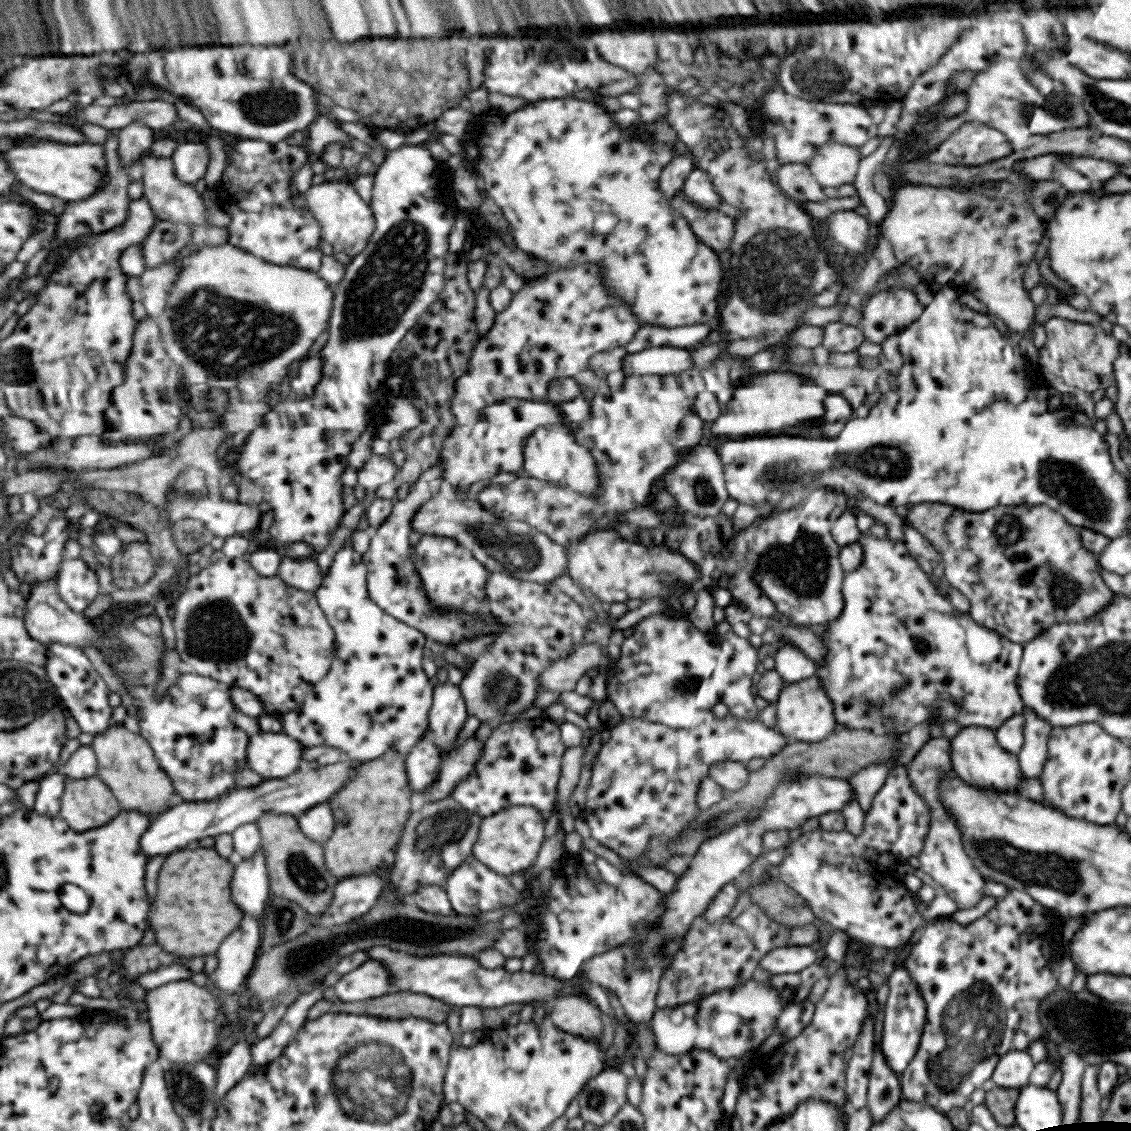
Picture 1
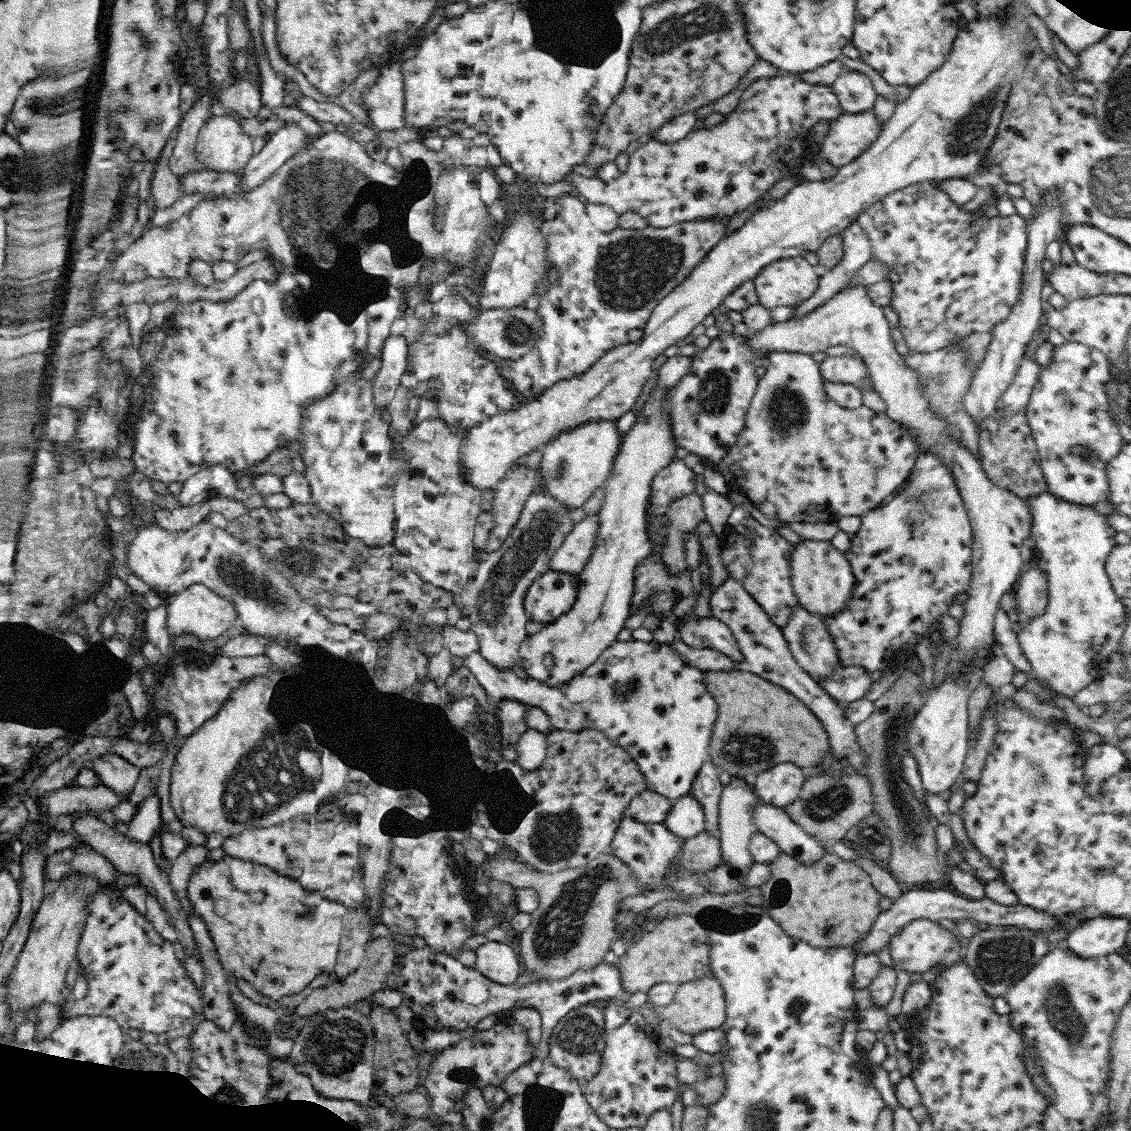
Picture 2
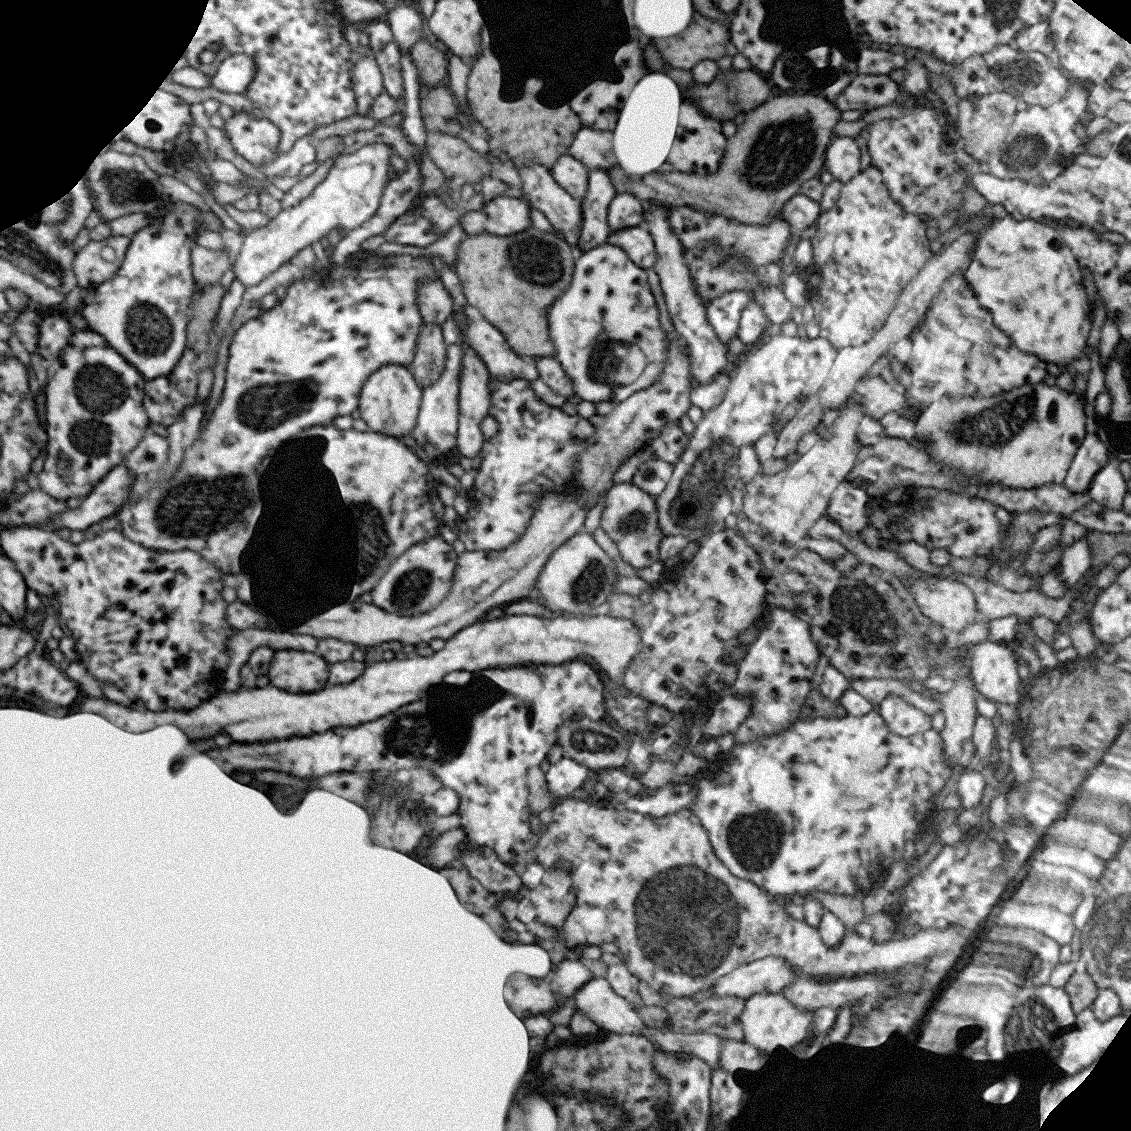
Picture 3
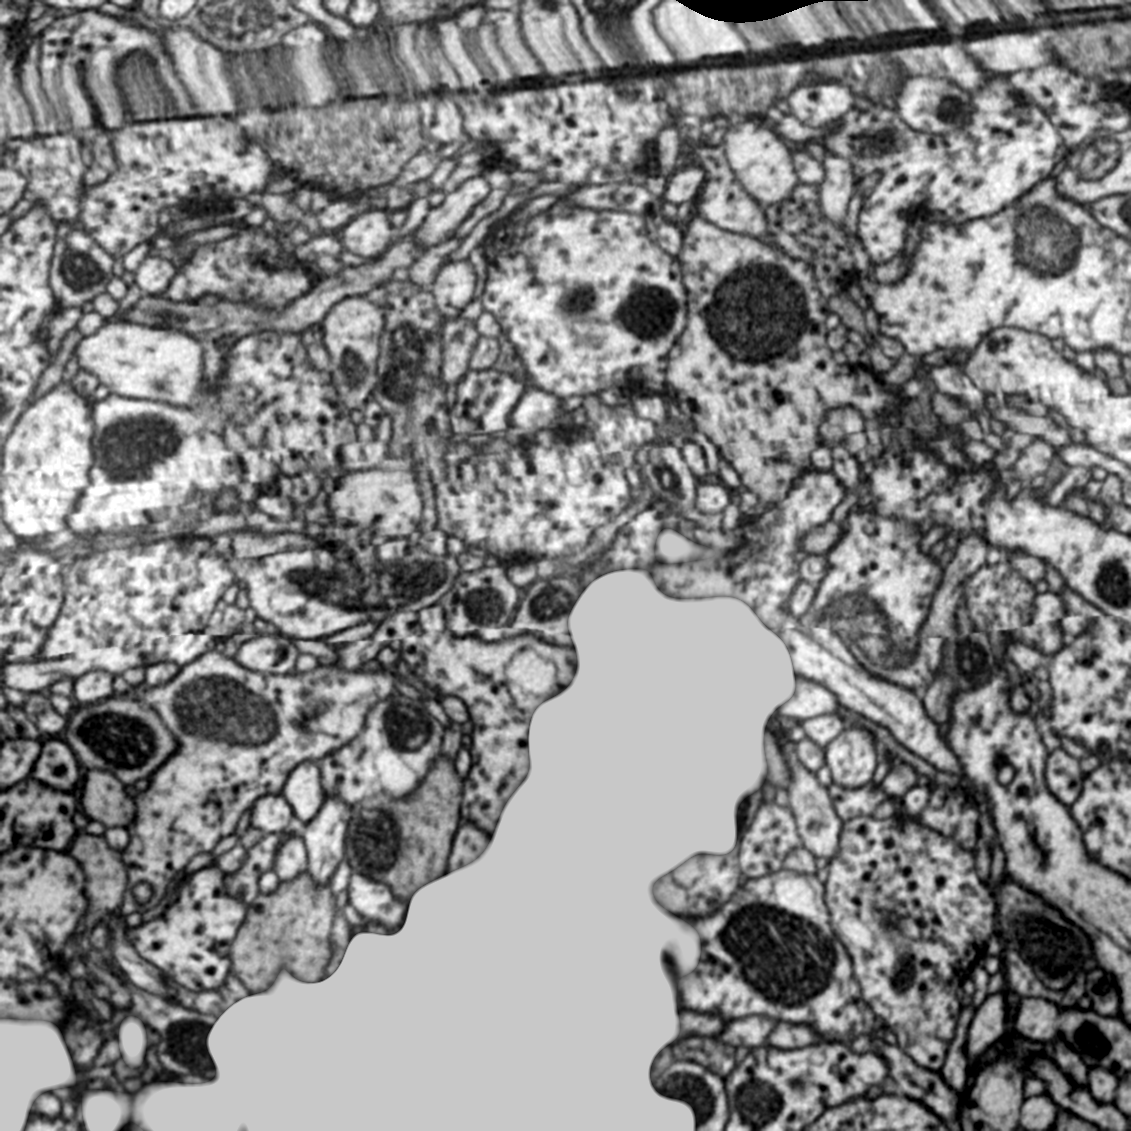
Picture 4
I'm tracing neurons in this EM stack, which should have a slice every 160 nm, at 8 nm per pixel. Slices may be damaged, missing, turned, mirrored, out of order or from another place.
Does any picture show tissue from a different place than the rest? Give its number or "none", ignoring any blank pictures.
none

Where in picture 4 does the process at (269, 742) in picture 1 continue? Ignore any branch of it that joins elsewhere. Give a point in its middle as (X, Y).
(270, 814)

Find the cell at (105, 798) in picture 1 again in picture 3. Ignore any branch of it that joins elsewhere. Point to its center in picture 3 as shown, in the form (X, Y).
(685, 37)

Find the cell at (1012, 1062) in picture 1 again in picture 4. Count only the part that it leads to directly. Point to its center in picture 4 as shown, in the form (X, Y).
(1037, 1112)

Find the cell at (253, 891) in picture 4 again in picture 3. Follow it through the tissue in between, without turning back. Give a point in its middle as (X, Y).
(594, 232)

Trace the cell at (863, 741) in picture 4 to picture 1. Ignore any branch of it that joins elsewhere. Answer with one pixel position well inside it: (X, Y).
(804, 714)

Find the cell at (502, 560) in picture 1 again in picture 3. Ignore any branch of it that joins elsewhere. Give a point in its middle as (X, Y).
(783, 370)

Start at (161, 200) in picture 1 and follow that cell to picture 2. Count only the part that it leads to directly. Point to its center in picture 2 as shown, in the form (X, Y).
(59, 802)

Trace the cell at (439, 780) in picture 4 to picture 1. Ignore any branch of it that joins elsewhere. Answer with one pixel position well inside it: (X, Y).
(370, 811)

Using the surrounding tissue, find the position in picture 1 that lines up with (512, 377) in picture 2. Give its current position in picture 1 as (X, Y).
(651, 483)

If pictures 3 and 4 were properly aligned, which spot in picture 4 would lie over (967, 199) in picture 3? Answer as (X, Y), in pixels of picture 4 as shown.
(25, 562)

